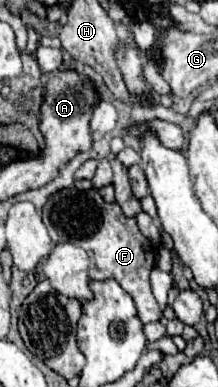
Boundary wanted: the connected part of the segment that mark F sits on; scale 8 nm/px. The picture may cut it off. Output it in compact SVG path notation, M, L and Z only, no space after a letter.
M68 188L68 190L60 190L48 198L48 202L44 204L44 210L42 210L42 220L44 220L44 226L48 228L52 242L72 242L76 246L82 246L88 252L88 256L90 256L90 280L116 280L136 302L140 320L144 324L160 320L160 308L158 308L154 294L152 294L152 288L150 288L150 270L154 268L154 256L156 256L154 248L152 248L150 240L140 234L136 220L124 218L118 204L106 204L98 190L80 192L76 188Z

